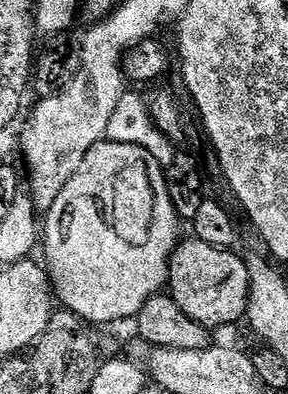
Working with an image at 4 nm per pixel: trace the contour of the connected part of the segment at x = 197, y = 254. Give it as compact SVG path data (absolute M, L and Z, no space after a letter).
M197 239L189 240L178 244L170 257L169 296L173 297L180 311L185 311L190 318L196 319L196 323L211 331L218 331L221 325L234 325L238 320L243 320L246 317L246 308L250 306L250 272L246 266L246 257L237 257L234 249L221 249Z

